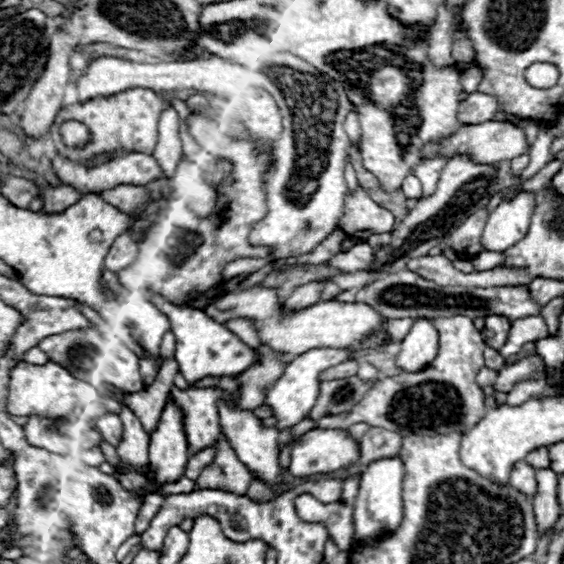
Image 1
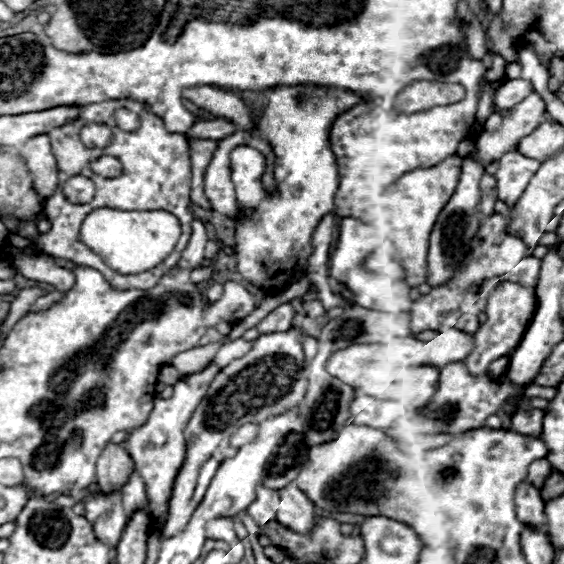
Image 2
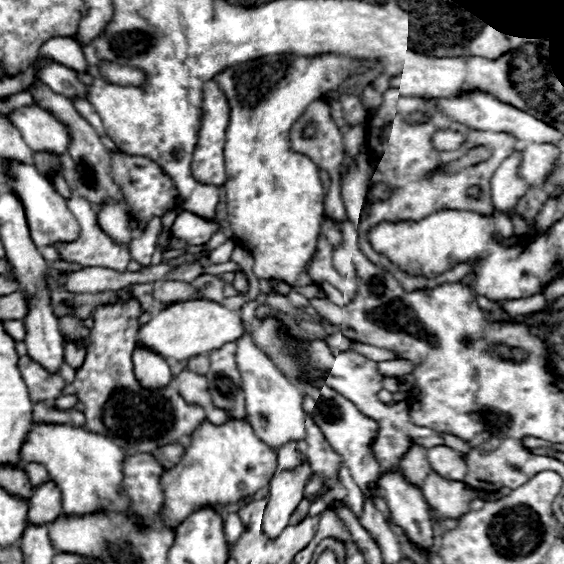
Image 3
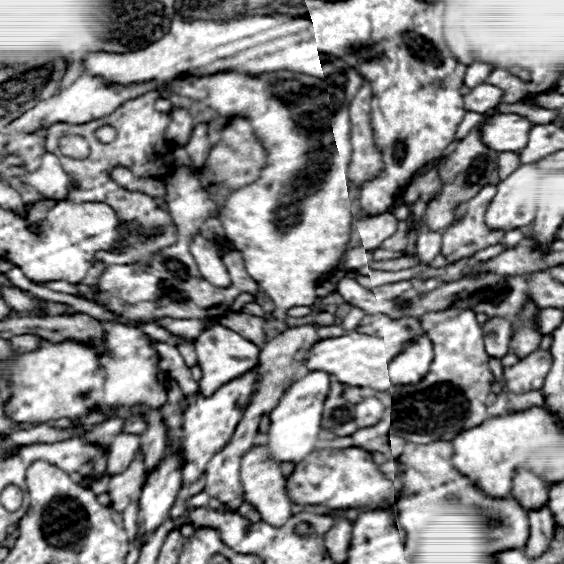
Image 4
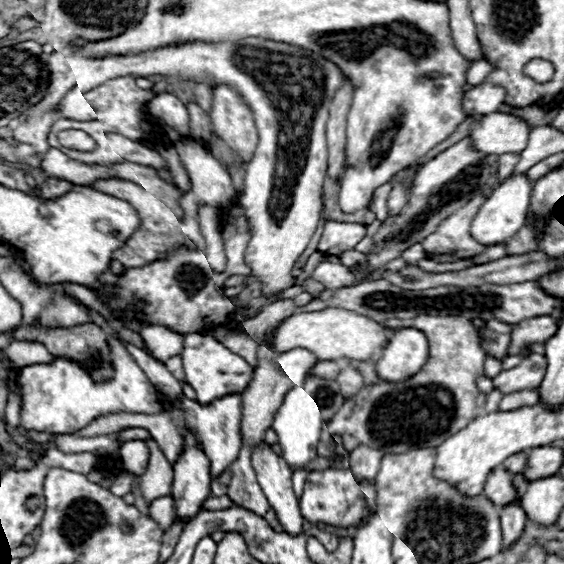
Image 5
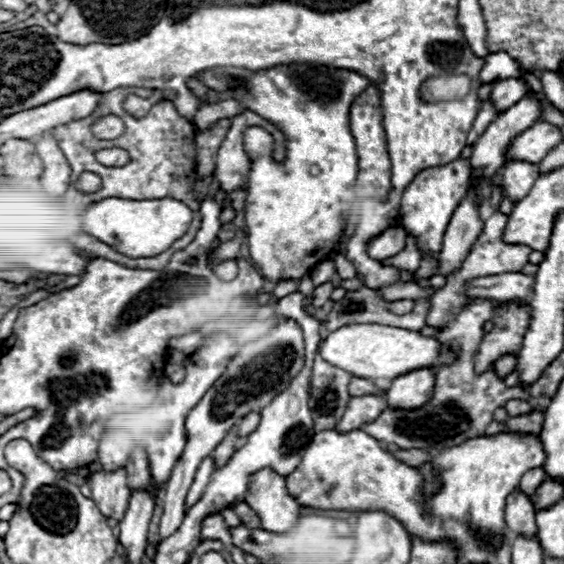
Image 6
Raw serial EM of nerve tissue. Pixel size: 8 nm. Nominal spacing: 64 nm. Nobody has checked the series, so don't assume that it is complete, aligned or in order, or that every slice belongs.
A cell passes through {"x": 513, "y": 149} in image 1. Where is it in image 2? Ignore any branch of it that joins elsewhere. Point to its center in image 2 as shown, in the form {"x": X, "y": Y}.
{"x": 547, "y": 141}

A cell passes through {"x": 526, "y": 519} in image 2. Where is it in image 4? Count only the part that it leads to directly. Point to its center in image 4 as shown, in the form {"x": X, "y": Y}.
{"x": 530, "y": 492}

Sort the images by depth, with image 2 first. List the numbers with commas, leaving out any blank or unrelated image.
2, 6, 3, 4, 5, 1

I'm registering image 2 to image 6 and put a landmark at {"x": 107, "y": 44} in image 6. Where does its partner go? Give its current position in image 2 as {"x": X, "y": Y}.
{"x": 100, "y": 54}

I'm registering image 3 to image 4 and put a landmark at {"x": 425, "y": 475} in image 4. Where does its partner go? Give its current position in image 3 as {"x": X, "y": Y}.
{"x": 147, "y": 490}

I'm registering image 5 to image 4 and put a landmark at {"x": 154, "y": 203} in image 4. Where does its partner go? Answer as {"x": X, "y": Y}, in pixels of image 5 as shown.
{"x": 168, "y": 179}

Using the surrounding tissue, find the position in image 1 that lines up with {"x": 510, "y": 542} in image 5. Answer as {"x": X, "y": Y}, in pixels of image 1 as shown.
{"x": 543, "y": 541}

